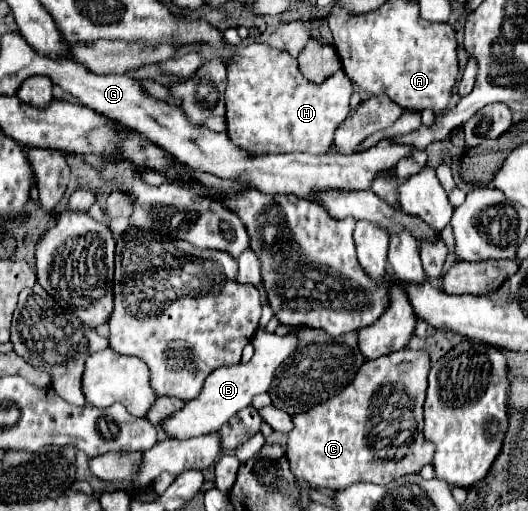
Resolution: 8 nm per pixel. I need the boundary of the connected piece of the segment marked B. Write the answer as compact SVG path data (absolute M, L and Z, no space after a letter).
M257 330L251 344L255 346L255 354L253 354L251 362L213 370L209 374L209 378L205 380L205 386L203 386L199 398L195 398L193 402L185 402L183 410L179 410L177 414L173 414L173 418L167 418L161 424L161 428L165 428L165 432L169 436L191 438L191 436L203 436L203 434L215 432L229 418L233 418L239 410L249 408L255 396L269 392L277 368L297 350L299 334L297 332L287 332L287 334L279 336L279 334L269 334L265 330Z

